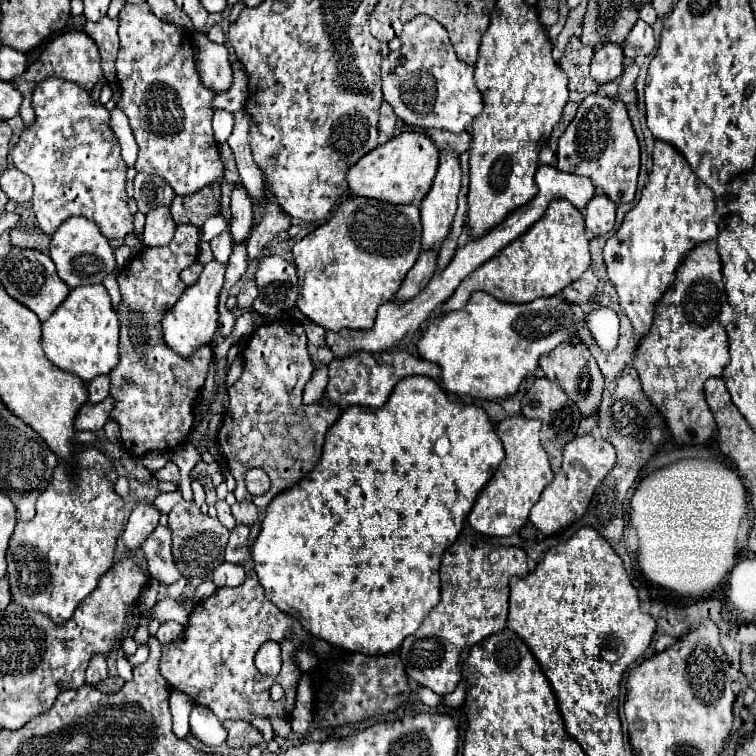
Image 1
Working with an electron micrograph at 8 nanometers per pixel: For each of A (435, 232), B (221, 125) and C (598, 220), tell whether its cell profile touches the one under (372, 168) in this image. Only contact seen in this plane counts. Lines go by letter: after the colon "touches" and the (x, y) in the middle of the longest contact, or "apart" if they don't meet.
A: touches (433, 179)
B: apart
C: apart

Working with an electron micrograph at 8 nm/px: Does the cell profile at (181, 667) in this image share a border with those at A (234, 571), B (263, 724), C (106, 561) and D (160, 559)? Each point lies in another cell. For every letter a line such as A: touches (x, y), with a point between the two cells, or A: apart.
A: touches (235, 585)
B: touches (258, 715)
C: apart
D: apart

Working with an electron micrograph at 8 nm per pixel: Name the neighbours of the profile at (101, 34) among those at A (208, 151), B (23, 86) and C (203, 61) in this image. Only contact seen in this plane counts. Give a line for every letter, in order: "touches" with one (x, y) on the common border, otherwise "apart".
A: touches (117, 52)
B: touches (98, 51)
C: apart

